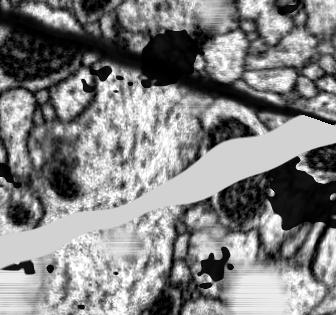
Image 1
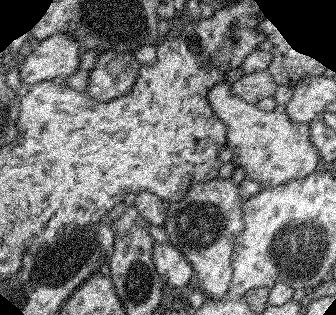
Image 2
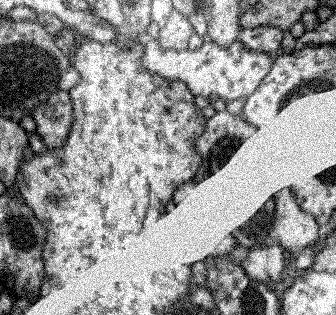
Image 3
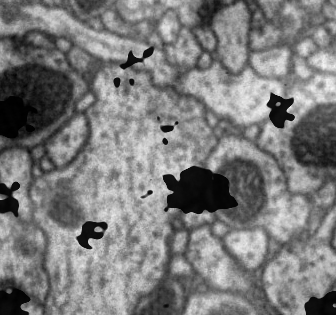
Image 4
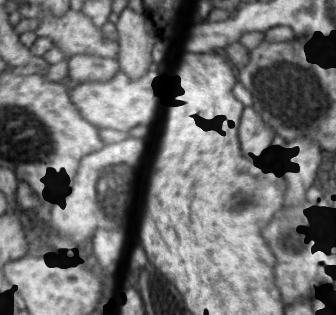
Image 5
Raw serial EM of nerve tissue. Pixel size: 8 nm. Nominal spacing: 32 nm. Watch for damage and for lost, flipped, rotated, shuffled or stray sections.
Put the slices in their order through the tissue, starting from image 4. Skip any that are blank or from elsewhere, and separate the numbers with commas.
4, 1, 5, 3, 2

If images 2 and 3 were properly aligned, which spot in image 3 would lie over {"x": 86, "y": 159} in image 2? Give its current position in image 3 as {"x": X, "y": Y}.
{"x": 111, "y": 212}

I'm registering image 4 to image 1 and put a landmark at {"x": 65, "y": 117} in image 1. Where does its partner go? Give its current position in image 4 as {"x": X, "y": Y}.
{"x": 62, "y": 164}

